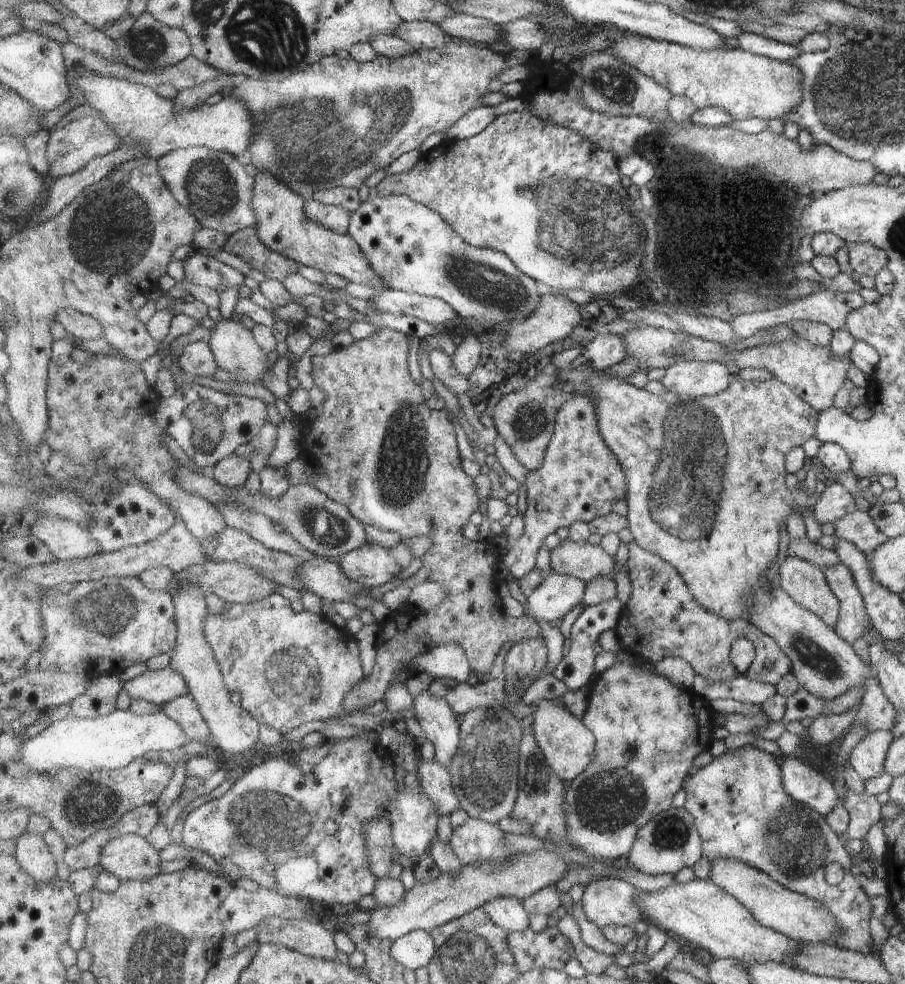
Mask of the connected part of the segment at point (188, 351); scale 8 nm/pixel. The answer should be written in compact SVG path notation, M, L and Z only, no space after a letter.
M201 340L188 344L178 362L190 376L214 376L220 370L209 342Z

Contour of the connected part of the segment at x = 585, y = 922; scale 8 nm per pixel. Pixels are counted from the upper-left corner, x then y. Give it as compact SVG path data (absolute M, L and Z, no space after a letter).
M582 900L574 902L573 914L575 920L581 927L582 938L588 946L591 946L594 950L600 951L605 955L618 956L618 954L623 954L622 950L624 950L624 946L608 939L603 933L602 928L593 920L590 920Z

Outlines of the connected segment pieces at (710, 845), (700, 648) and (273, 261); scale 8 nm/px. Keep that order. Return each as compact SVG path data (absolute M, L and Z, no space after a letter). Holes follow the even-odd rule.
M744 746L735 752L718 755L709 764L696 769L687 777L685 791L686 807L696 817L699 834L703 837L704 854L710 862L718 859L746 862L748 866L766 873L785 889L824 903L837 920L837 924L841 926L841 936L837 939L836 946L863 955L872 954L874 943L869 926L869 919L873 915L872 905L870 897L852 875L851 856L838 839L839 835L832 830L820 813L795 801L785 791L780 765L770 753L752 746ZM830 862L839 862L845 872L845 877L836 886L830 886L824 879L824 868Z
M636 540L629 543L629 548L628 566L634 593L627 602L616 629L621 638L624 651L632 655L634 659L656 664L662 662L665 658L683 658L690 662L696 669L696 674L708 683L719 683L735 679L738 676L744 676L752 681L776 686L785 674L791 672L791 660L784 654L776 640L760 630L760 627L748 622L746 619L722 618L720 615L706 610L703 606L700 606L698 599L691 591L691 587L685 581L684 575L671 562L652 551L647 551ZM740 637L750 640L756 652L753 663L744 674L739 673L730 661L730 646L732 646L734 640Z
M259 227L248 228L248 230L230 236L225 250L240 256L250 264L252 269L255 268L263 272L266 278L274 278L274 280L284 282L292 272L292 266L286 260L286 258L292 258L283 255L282 252L272 250L260 238Z

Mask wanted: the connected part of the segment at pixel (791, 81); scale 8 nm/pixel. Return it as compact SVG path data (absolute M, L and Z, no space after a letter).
M624 30L622 40L618 40L608 52L654 78L674 95L692 98L697 109L722 108L734 120L782 118L784 112L788 114L788 110L800 104L802 96L802 74L796 66L750 54L740 48L696 50Z

